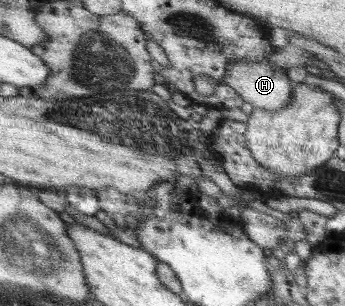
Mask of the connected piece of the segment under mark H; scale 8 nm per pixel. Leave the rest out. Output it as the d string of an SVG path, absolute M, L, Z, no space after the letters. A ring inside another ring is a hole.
M235 61L227 70L225 83L233 86L242 100L251 103L254 108L278 111L293 102L294 82L287 77L283 68L277 68L268 62Z

